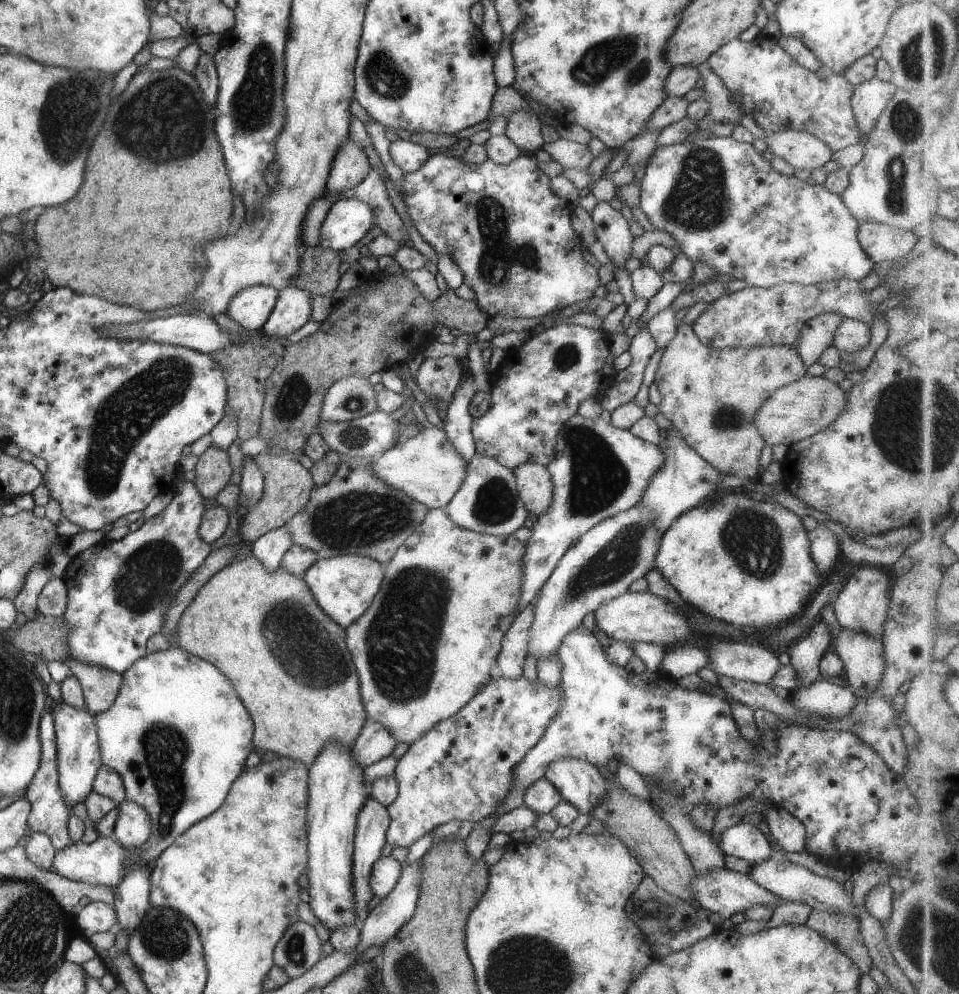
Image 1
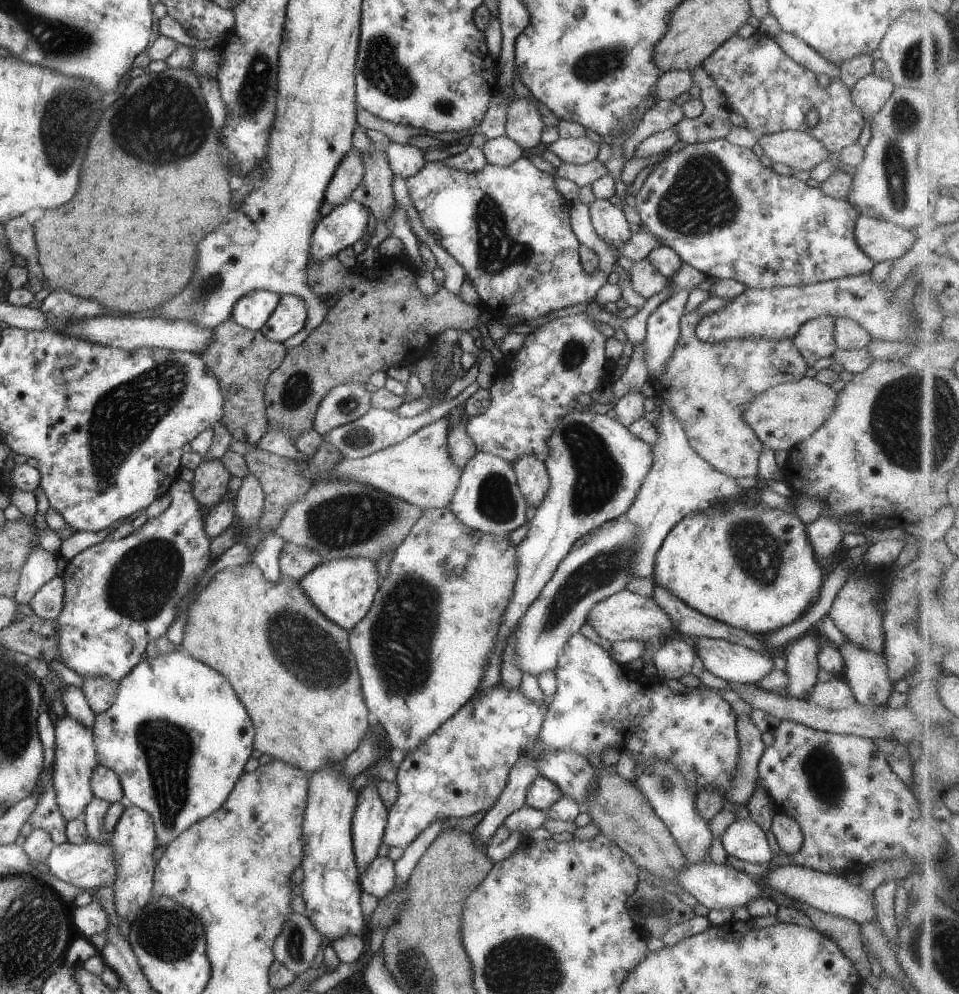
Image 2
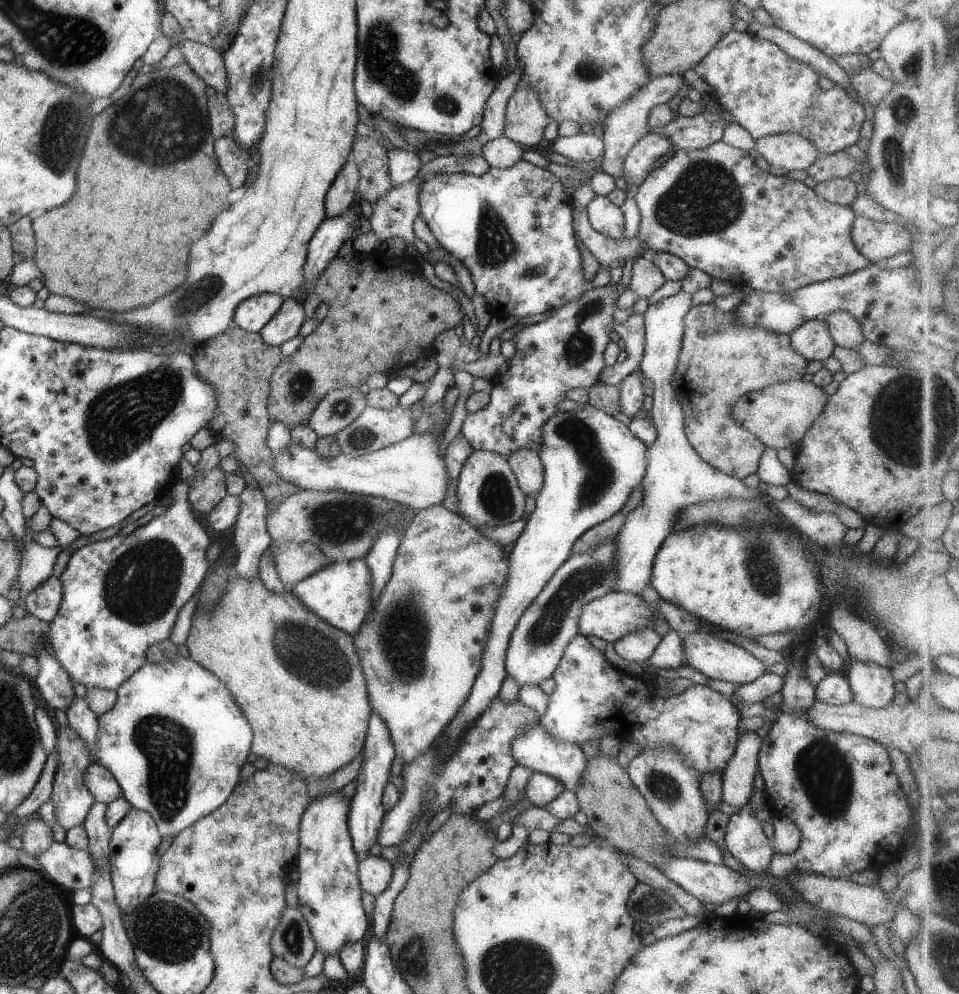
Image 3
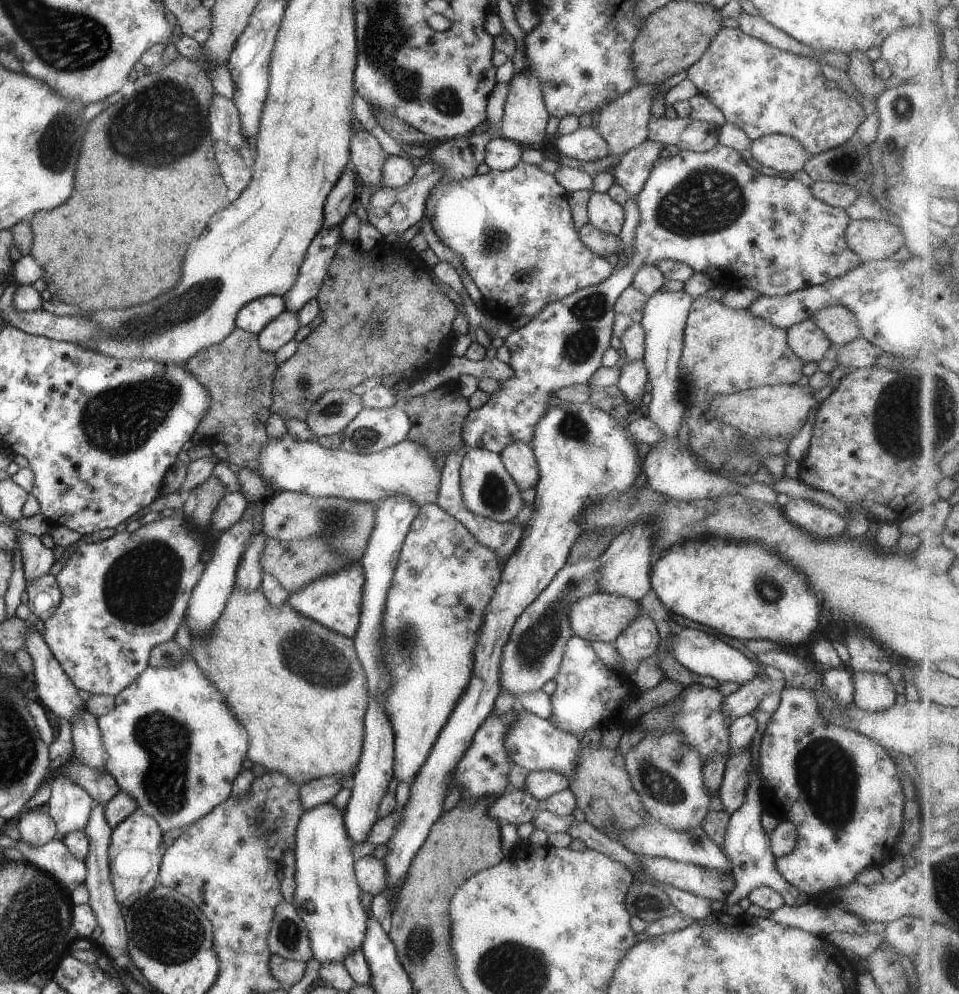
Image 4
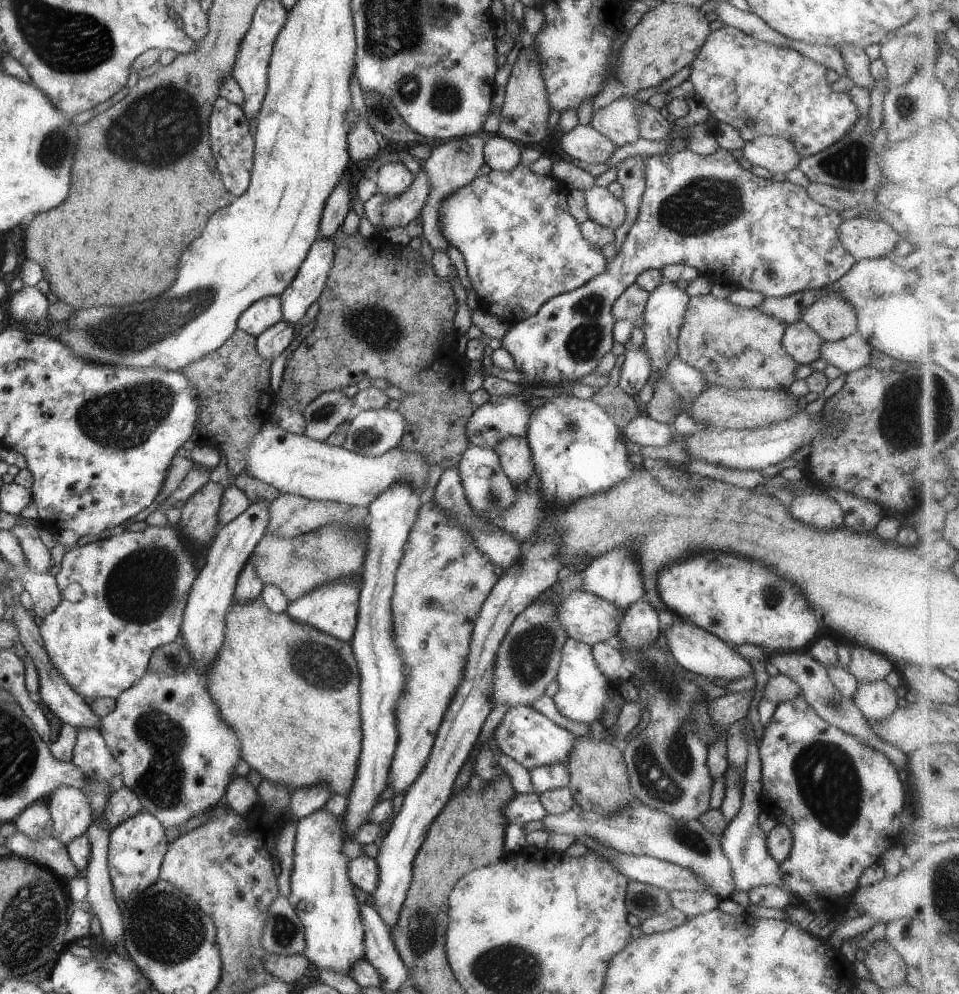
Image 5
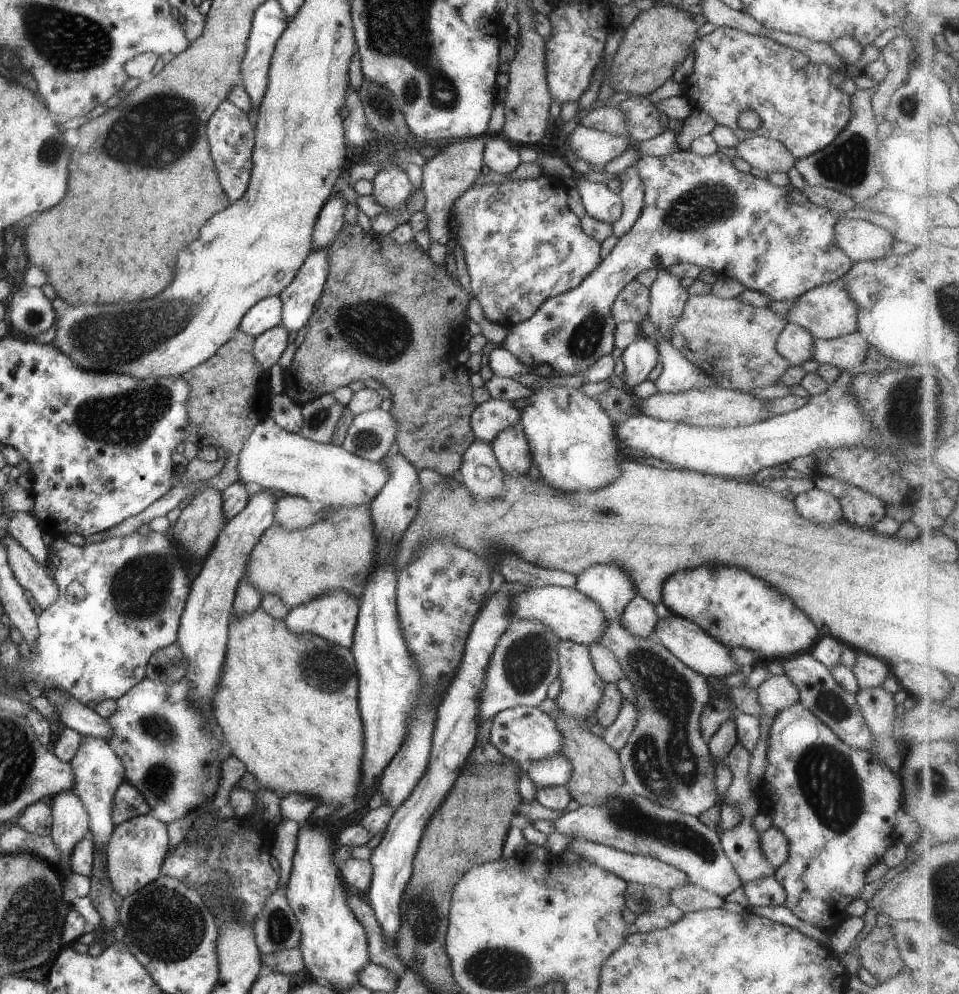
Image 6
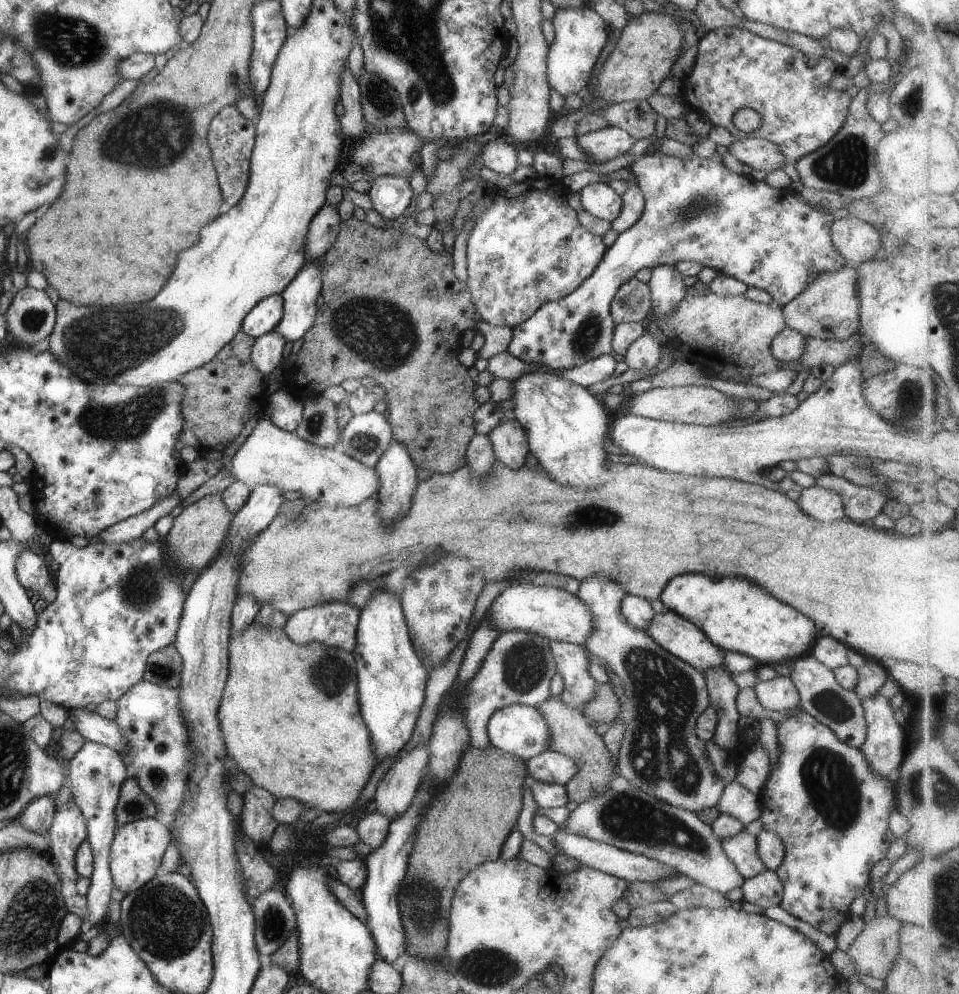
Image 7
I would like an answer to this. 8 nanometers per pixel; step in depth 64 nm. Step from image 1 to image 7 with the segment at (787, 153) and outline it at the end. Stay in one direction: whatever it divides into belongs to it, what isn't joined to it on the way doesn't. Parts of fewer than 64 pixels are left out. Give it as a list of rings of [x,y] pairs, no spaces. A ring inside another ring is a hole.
[[[763,138],[734,140],[733,144],[728,146],[727,152],[741,164],[746,164],[751,169],[763,170],[765,173],[777,168],[782,169],[783,164],[787,162],[787,158],[779,152],[779,148]]]

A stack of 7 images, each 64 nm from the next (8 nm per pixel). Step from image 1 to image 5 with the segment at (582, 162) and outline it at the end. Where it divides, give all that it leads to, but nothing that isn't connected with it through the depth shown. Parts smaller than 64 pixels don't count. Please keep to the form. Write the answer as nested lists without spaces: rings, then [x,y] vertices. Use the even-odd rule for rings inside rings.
[[[588,124],[576,125],[562,134],[559,146],[571,158],[591,164],[605,163],[605,160],[613,154],[613,150],[618,147]]]

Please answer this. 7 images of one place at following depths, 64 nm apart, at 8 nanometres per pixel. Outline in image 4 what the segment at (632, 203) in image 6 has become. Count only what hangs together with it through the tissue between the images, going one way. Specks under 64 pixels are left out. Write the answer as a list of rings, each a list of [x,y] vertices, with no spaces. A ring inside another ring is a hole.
[[[646,138],[621,156],[613,167],[613,174],[615,183],[625,190],[627,196],[635,196],[641,190],[663,148],[665,145]]]

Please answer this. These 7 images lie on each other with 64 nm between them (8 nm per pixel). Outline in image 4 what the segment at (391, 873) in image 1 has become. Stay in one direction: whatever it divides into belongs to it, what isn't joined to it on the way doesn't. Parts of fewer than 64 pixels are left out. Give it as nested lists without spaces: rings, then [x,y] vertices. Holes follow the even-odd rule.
[[[365,855],[353,861],[353,874],[357,886],[371,896],[382,892],[385,888],[385,866],[383,860],[373,855]]]

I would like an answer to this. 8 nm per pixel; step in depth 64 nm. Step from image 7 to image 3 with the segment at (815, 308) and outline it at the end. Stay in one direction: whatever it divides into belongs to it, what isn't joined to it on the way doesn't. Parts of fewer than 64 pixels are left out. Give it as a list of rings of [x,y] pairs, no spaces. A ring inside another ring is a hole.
[[[829,312],[822,315],[821,319],[825,320],[825,326],[835,347],[854,349],[865,340],[857,321],[847,312]]]

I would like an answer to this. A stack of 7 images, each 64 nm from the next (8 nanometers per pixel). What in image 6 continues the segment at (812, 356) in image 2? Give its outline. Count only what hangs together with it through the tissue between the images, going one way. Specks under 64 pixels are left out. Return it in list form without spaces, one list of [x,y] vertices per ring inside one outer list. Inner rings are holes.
[[[787,323],[777,336],[774,350],[791,367],[798,366],[811,358],[810,348],[813,338],[799,326]]]

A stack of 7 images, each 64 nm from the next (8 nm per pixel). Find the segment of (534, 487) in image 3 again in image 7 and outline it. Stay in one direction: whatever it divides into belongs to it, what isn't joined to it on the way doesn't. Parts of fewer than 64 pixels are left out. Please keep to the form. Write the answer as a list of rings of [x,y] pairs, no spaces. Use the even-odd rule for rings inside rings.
[[[507,416],[487,436],[498,462],[511,469],[517,469],[524,464],[529,451],[526,433],[513,417]]]

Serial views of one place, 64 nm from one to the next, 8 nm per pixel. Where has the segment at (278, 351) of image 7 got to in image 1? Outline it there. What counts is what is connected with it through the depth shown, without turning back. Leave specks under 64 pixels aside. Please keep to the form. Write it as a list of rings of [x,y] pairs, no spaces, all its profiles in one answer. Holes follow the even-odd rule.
[[[289,286],[278,291],[273,310],[261,330],[269,336],[283,338],[309,320],[311,294],[301,287]]]

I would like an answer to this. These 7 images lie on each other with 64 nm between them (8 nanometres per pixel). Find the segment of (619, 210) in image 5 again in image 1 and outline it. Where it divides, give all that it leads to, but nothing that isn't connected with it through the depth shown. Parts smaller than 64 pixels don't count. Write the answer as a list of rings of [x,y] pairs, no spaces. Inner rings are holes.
[[[597,201],[590,217],[595,238],[611,262],[607,266],[608,269],[613,267],[613,269],[623,270],[625,261],[631,258],[631,241],[633,240],[625,218],[605,201]]]

